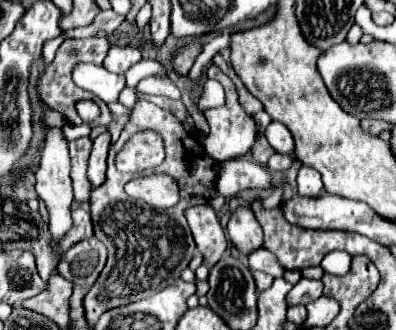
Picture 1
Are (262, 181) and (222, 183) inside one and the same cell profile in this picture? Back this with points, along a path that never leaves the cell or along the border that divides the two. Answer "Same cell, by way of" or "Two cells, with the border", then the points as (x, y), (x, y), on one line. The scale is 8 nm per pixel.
Same cell, by way of (238, 166)

